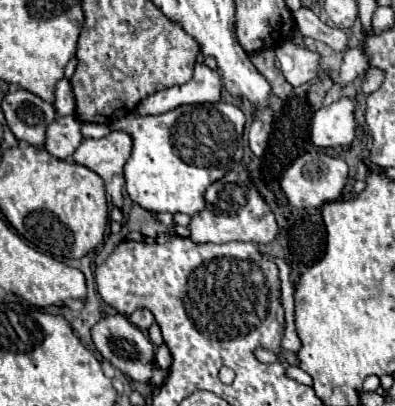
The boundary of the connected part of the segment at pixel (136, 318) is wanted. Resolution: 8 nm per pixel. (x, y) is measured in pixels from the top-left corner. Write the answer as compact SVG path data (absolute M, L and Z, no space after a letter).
M136 309L130 317L128 317L136 327L140 327L142 331L146 331L152 323L154 323L154 315L148 309Z

